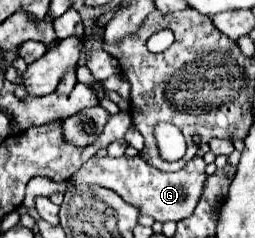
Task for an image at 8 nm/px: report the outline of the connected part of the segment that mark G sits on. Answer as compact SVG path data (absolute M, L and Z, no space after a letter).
M139 155L133 159L119 157L91 157L79 173L73 175L75 185L87 183L87 185L101 185L107 189L113 189L119 193L127 203L135 205L141 215L151 215L155 221L181 221L187 219L193 209L197 207L201 195L203 195L203 183L205 183L205 163L201 157L193 157L183 169L175 173L163 173L153 169L147 161L143 161Z

